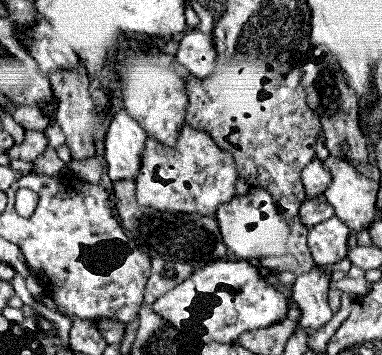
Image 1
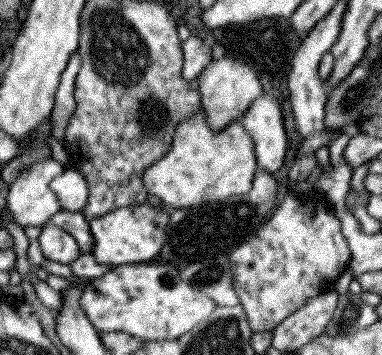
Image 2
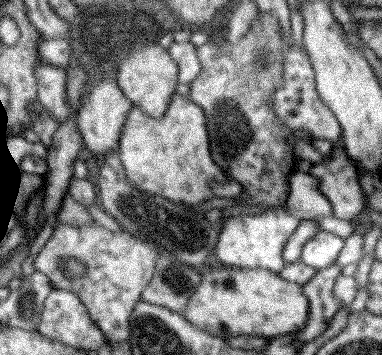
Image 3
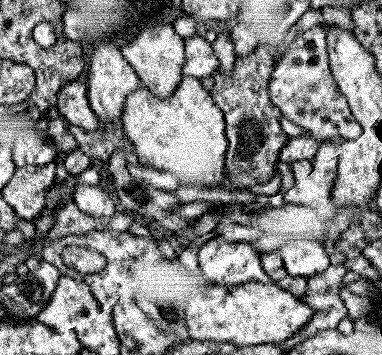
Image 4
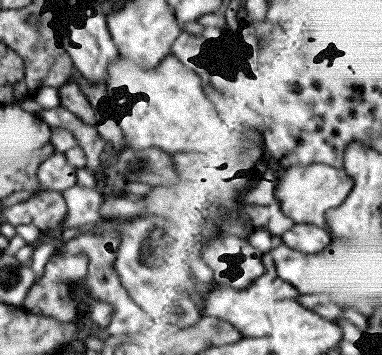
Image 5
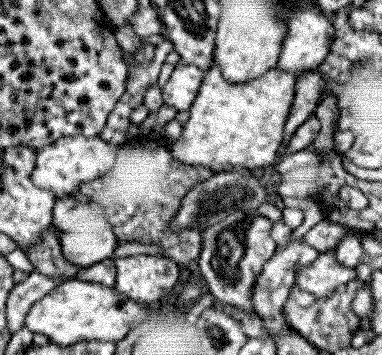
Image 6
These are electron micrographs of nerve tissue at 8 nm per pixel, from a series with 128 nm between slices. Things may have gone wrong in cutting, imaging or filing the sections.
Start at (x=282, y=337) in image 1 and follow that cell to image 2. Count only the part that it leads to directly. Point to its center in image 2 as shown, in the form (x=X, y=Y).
(x=122, y=345)

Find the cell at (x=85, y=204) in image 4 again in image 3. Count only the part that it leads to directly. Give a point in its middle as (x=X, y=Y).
(x=82, y=193)

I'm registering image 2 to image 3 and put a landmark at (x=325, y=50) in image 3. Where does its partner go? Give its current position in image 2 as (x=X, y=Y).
(x=56, y=50)

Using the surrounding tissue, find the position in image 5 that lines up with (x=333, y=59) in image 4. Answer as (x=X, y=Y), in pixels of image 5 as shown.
(x=316, y=92)

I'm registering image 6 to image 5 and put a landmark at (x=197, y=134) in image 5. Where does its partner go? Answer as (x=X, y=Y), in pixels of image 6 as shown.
(x=189, y=157)

